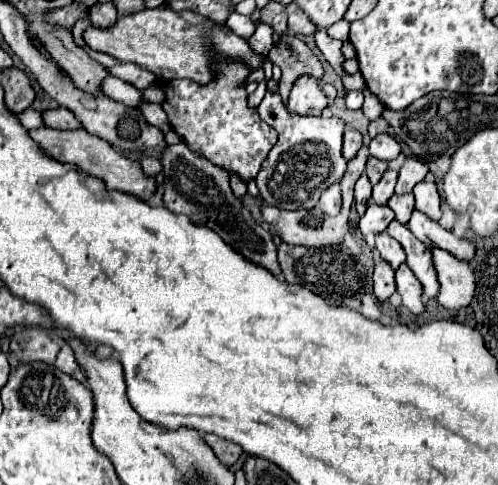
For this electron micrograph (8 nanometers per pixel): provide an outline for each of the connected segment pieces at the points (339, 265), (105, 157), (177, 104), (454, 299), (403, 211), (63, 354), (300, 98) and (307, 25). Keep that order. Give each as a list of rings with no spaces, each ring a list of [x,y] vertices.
[[[282,243],[278,247],[278,263],[288,283],[310,289],[312,293],[326,299],[330,305],[348,307],[354,311],[360,311],[362,297],[368,285],[366,269],[358,261],[360,259],[356,255],[340,247],[300,247],[300,245],[288,245],[288,243]]]
[[[42,127],[42,129],[30,131],[30,133],[32,133],[32,139],[38,141],[40,147],[50,157],[54,157],[58,161],[64,161],[64,163],[72,163],[72,165],[80,167],[82,171],[104,179],[108,189],[118,189],[118,191],[124,191],[124,193],[132,193],[132,195],[136,195],[138,199],[144,199],[144,201],[152,199],[158,191],[156,179],[144,175],[144,171],[142,171],[142,167],[136,159],[128,159],[124,153],[116,151],[108,141],[104,141],[96,135],[90,135],[86,129],[56,131],[56,129],[50,129],[50,127]]]
[[[218,63],[216,65],[216,79],[208,85],[200,85],[194,83],[190,79],[176,79],[172,83],[164,83],[164,91],[166,91],[166,99],[162,103],[172,129],[196,151],[200,151],[206,159],[210,159],[214,165],[238,173],[244,181],[254,179],[256,173],[260,171],[260,163],[264,161],[264,157],[268,155],[268,151],[272,149],[272,145],[276,143],[276,131],[266,125],[260,115],[256,113],[256,109],[250,109],[246,103],[246,91],[242,85],[242,81],[246,79],[246,75],[250,73],[248,67],[240,65],[240,63]]]
[[[432,247],[430,253],[440,283],[438,303],[446,309],[466,307],[472,301],[476,289],[472,265],[438,247]]]
[[[408,193],[408,195],[392,195],[390,201],[388,201],[388,207],[396,213],[396,221],[408,223],[410,213],[414,209],[414,195],[412,193]]]
[[[64,345],[64,347],[60,349],[54,365],[56,365],[60,371],[64,371],[64,373],[72,375],[74,379],[78,379],[80,383],[84,383],[84,385],[88,383],[88,377],[86,377],[86,373],[84,373],[84,369],[78,365],[76,355],[74,355],[74,351],[72,351],[70,345]]]
[[[300,77],[290,91],[288,111],[296,115],[320,115],[328,105],[328,97],[314,77]]]
[[[294,3],[284,7],[284,13],[288,15],[288,29],[296,35],[310,35],[316,31],[316,27],[312,27],[312,21],[308,21],[308,17],[304,17],[304,13],[300,13],[300,9],[296,9]]]

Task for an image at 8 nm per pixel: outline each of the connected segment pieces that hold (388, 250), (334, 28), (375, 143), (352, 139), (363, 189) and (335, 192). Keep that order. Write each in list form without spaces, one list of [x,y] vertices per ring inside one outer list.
[[[386,233],[376,235],[376,249],[378,249],[380,257],[392,265],[392,269],[396,269],[400,263],[406,261],[404,249],[392,237],[388,237]]]
[[[342,19],[327,29],[328,35],[334,39],[346,41],[349,37],[350,22]]]
[[[378,135],[370,141],[370,155],[382,161],[392,161],[400,155],[400,143],[390,135]]]
[[[346,129],[344,131],[344,149],[342,149],[344,159],[352,159],[360,147],[362,147],[362,135],[354,129]]]
[[[362,175],[358,181],[356,181],[356,187],[354,187],[354,207],[356,207],[356,213],[362,217],[366,207],[372,203],[372,183],[368,181],[366,175]]]
[[[332,185],[328,191],[322,193],[320,201],[318,201],[318,207],[322,213],[326,215],[336,215],[340,213],[342,209],[342,197],[340,197],[340,187],[338,185]]]

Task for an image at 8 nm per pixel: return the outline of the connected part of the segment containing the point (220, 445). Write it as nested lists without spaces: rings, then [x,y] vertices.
[[[210,433],[204,435],[204,441],[212,447],[212,451],[216,453],[216,457],[218,457],[224,465],[236,463],[238,457],[240,457],[240,453],[242,453],[242,447],[240,447],[240,445],[236,445],[236,443],[232,443],[232,441],[224,441],[224,439],[220,439],[220,437],[216,437],[216,435],[210,435]]]

